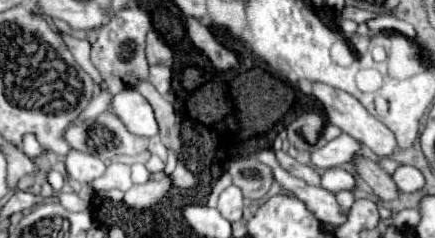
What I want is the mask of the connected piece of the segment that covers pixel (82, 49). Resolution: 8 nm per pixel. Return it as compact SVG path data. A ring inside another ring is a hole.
M63 35L63 41L65 41L65 45L69 47L69 51L73 53L75 61L91 75L91 79L93 79L97 85L101 85L101 75L99 75L99 71L93 67L91 59L89 59L89 49L91 49L89 41L77 41L77 39L73 39L71 35Z

